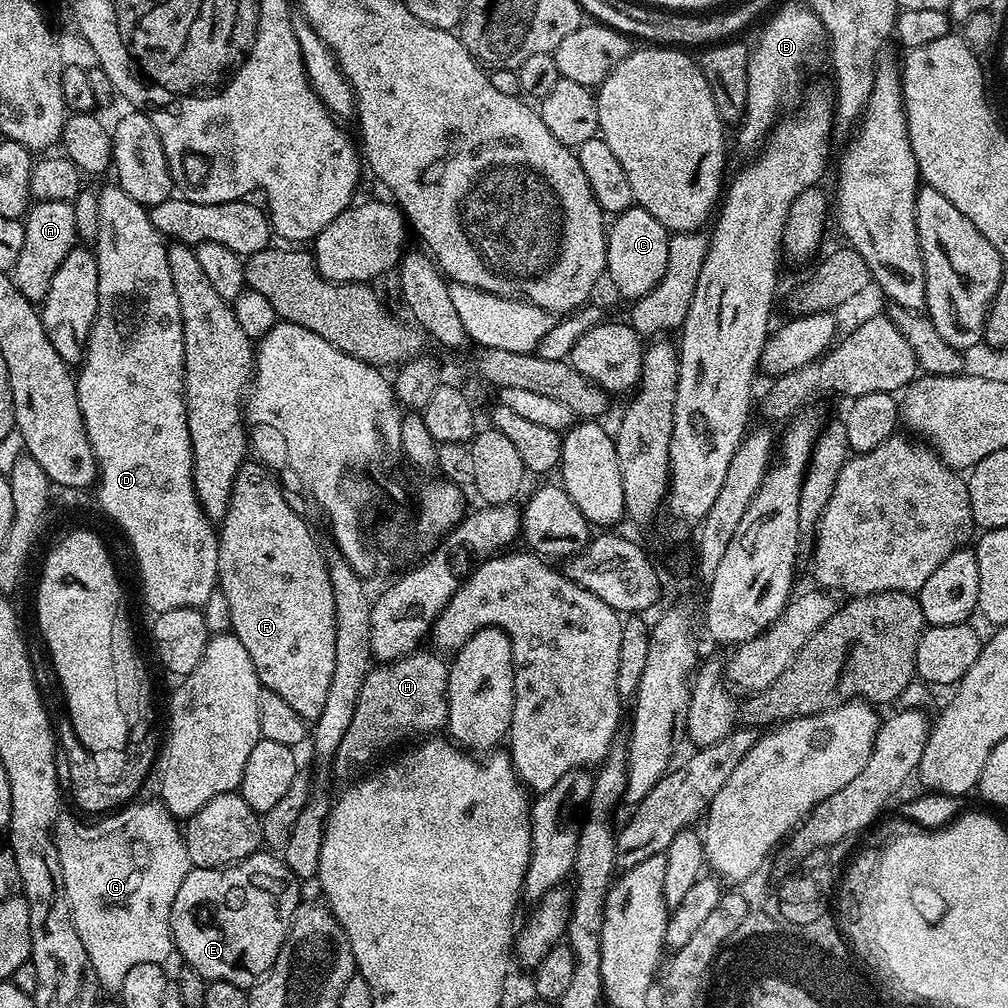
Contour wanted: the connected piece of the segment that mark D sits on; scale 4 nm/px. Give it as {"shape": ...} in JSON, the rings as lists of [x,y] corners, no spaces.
{"shape":[[[118,186],[99,189],[98,198],[98,238],[94,241],[94,251],[98,262],[98,310],[90,330],[88,349],[84,359],[75,373],[78,406],[84,415],[86,434],[90,438],[90,446],[94,450],[94,458],[98,469],[98,489],[100,488],[100,508],[113,520],[120,524],[122,531],[128,535],[132,543],[132,552],[136,555],[136,564],[140,567],[140,584],[144,587],[144,600],[152,607],[153,613],[179,608],[203,609],[206,598],[218,586],[218,539],[217,529],[213,521],[202,510],[198,502],[198,494],[194,490],[192,477],[192,443],[186,418],[186,402],[184,401],[184,335],[182,334],[182,314],[178,310],[178,294],[174,294],[174,278],[170,276],[168,261],[168,244],[160,231],[152,225],[149,209],[143,204],[134,202],[126,190]]]}

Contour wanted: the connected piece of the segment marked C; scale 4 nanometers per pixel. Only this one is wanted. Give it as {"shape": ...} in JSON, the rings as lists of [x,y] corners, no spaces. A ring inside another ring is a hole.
{"shape":[[[638,206],[627,208],[613,220],[616,221],[613,224],[611,221],[610,227],[607,229],[608,267],[606,276],[607,279],[612,279],[613,286],[628,299],[628,302],[635,302],[650,290],[654,290],[654,286],[658,286],[662,274],[666,274],[666,254],[668,253],[670,233],[662,226],[662,222],[658,222],[658,218],[654,218],[654,214],[650,214]]]}

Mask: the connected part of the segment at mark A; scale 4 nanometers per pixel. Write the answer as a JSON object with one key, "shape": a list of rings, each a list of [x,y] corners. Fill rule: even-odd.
{"shape":[[[37,200],[29,207],[22,223],[22,254],[18,254],[18,262],[12,265],[10,275],[14,286],[18,286],[18,290],[22,290],[28,300],[43,302],[50,290],[54,273],[58,266],[62,266],[62,258],[66,258],[69,250],[78,244],[74,230],[74,206],[66,200]]]}

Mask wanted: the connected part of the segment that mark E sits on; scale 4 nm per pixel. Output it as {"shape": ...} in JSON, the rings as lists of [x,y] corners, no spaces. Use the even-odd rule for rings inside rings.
{"shape":[[[268,850],[255,852],[253,856],[224,868],[189,867],[186,878],[182,878],[182,886],[178,886],[178,894],[174,894],[174,906],[170,910],[175,951],[178,956],[180,952],[185,960],[183,963],[202,974],[205,981],[234,982],[234,986],[251,989],[272,969],[282,950],[292,915],[302,903],[300,888],[301,881],[289,870],[286,862]]]}

